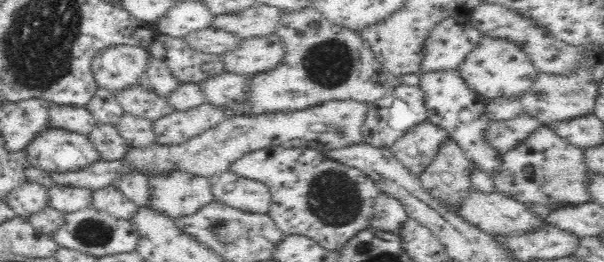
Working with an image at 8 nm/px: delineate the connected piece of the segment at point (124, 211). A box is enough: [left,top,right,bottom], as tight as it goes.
[91,185,139,220]

